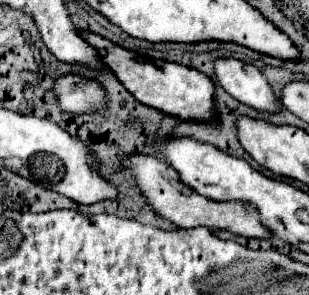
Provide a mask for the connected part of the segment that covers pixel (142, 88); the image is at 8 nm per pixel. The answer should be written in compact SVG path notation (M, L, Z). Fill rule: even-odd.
M84 30L84 38L88 40L88 44L92 44L92 48L96 48L100 60L116 74L116 78L124 84L124 88L132 96L136 96L138 102L152 106L164 114L182 118L182 120L210 120L214 116L214 112L212 112L214 84L202 72L176 64L176 62L166 62L166 60L138 62L136 52L120 48L120 46L112 44L110 40L106 40L98 34L92 34L88 30Z

